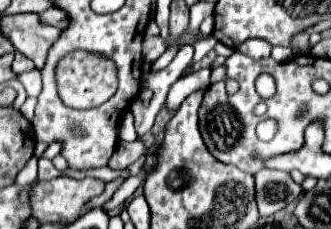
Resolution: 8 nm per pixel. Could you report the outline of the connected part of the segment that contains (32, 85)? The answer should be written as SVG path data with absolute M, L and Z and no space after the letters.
M33 69L33 71L29 71L29 73L23 73L23 75L19 75L17 79L25 85L27 95L37 97L37 95L41 93L41 73L39 73L37 69Z

